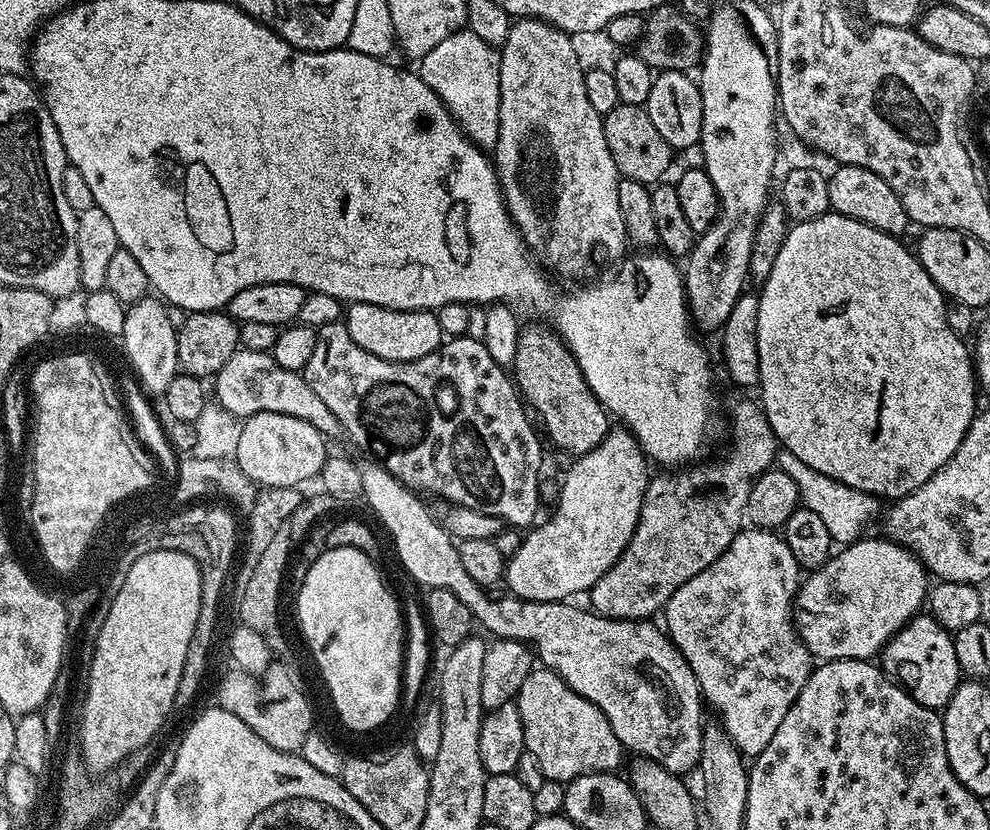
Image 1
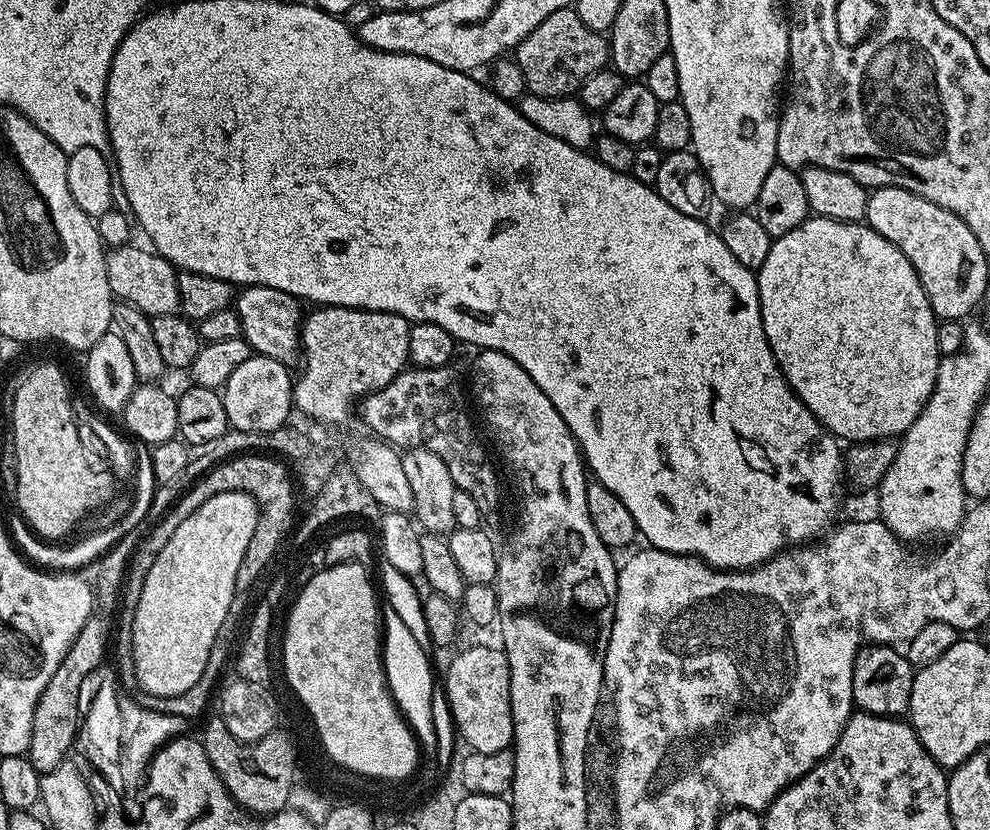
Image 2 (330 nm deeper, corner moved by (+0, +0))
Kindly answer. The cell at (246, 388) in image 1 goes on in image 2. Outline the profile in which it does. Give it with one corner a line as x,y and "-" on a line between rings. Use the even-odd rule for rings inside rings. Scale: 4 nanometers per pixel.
129,242
106,252
106,278
117,301
132,304
148,317
162,314
177,314
180,306
178,294
178,270
165,256
151,247
139,248
136,242

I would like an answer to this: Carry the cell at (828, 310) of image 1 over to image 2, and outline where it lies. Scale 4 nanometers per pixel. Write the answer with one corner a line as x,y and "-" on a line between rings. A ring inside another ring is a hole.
813,215
794,230
790,230
790,234
773,239
770,254
766,254
766,262
762,262
755,277
760,295
760,313
766,330
766,342
770,342
770,350
782,374
788,379
788,384
796,391
796,397
803,402
806,410
810,410
810,414
818,418
818,422
827,432
831,432
833,436
844,442
902,437
926,406
934,390
935,379
938,378
941,360
936,333
938,321
922,290
922,282
914,266
910,266
906,254
902,254
898,246
886,242
886,238
882,238
882,234
878,234
873,228
869,228
867,223
847,224
841,220

